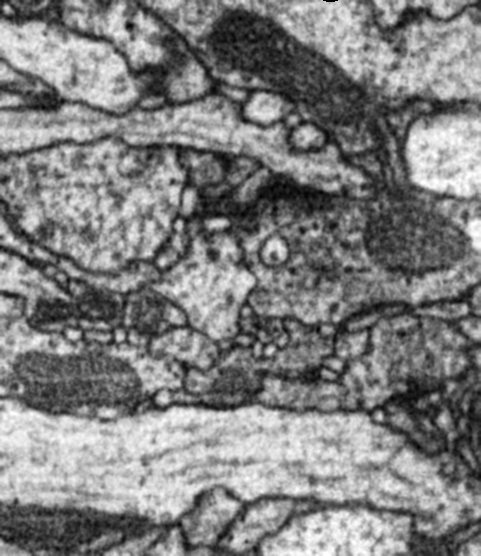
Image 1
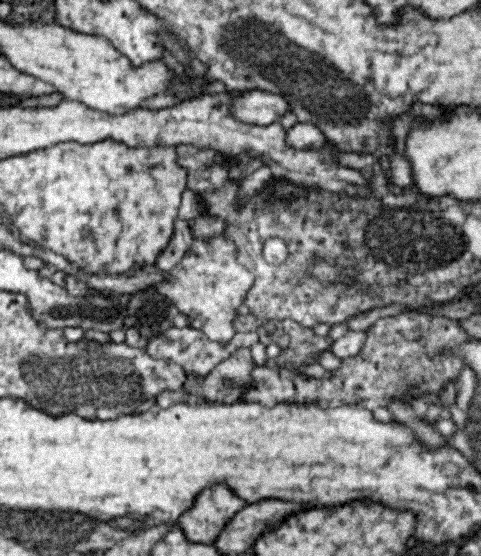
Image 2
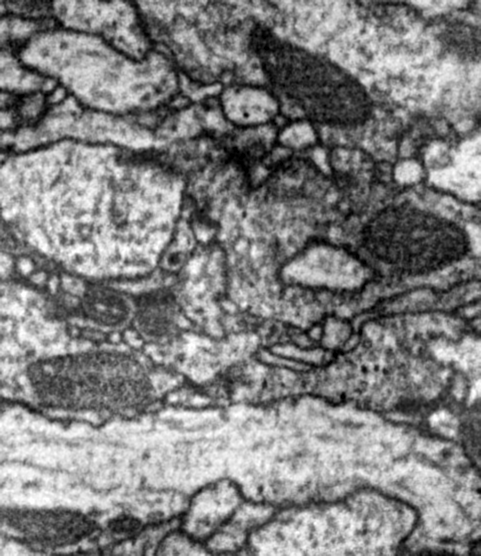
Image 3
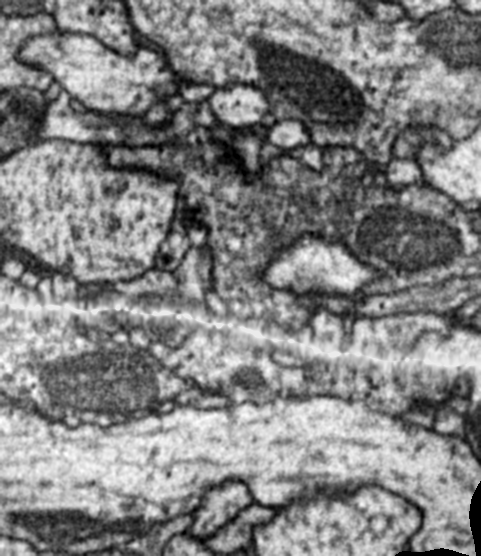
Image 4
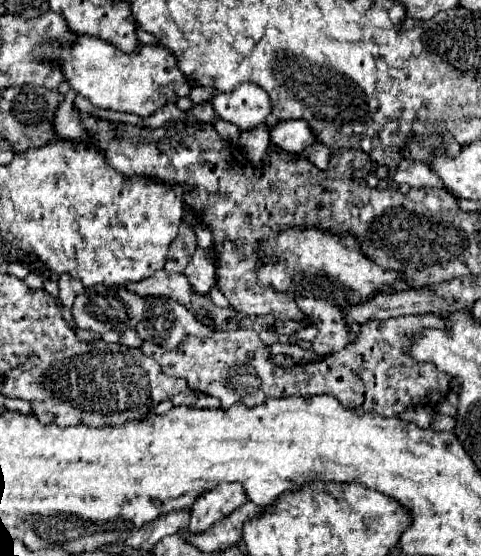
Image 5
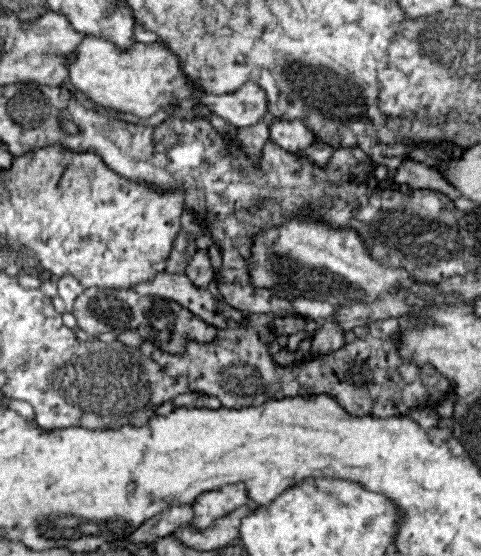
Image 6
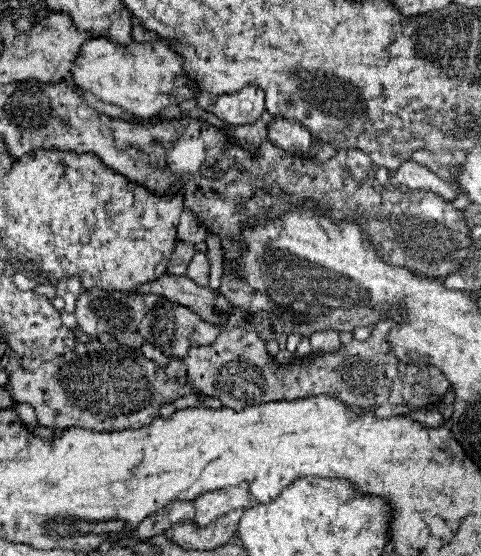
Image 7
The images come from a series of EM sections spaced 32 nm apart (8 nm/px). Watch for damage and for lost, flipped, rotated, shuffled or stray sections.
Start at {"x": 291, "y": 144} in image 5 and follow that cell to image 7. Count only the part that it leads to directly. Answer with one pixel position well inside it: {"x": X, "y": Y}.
{"x": 292, "y": 137}

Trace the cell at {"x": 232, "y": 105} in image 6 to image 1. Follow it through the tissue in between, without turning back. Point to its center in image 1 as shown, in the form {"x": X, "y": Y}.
{"x": 264, "y": 107}

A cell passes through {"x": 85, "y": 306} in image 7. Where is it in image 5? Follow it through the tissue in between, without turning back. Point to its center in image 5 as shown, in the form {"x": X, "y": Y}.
{"x": 101, "y": 309}

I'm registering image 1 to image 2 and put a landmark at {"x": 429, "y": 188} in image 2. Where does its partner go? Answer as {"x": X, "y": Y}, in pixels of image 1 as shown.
{"x": 429, "y": 188}

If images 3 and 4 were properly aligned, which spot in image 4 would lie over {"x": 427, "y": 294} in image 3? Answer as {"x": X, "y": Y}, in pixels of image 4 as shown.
{"x": 420, "y": 293}

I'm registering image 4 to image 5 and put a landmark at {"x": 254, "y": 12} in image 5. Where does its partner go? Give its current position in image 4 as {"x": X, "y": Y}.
{"x": 247, "y": 11}

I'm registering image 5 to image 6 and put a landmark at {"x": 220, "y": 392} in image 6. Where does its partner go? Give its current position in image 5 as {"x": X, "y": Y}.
{"x": 220, "y": 392}

